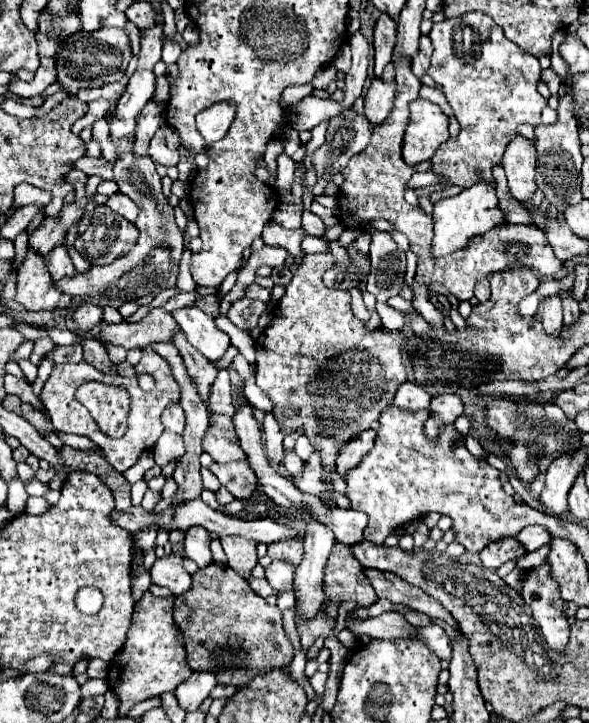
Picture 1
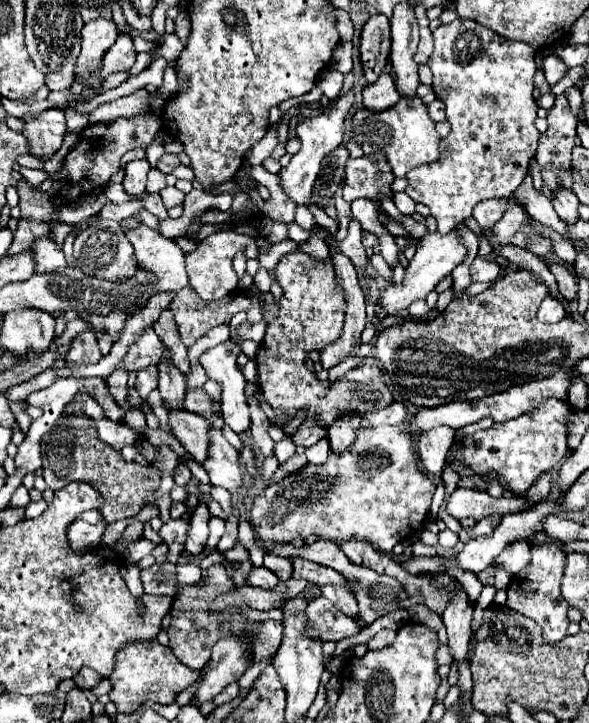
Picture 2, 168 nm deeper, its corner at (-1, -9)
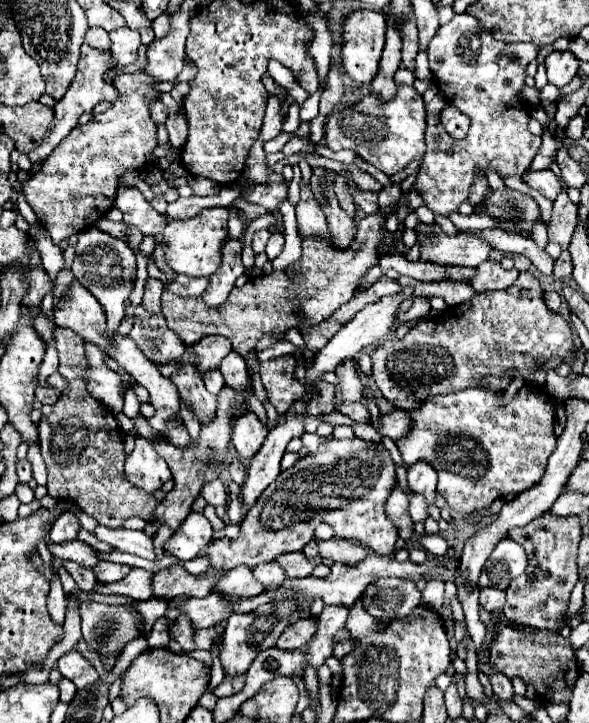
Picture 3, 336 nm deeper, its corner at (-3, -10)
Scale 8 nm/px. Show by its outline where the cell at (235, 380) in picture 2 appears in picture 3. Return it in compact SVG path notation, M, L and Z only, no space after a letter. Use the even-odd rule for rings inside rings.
M250 410L236 412L236 428L232 428L232 444L242 460L250 460L262 446L268 430Z

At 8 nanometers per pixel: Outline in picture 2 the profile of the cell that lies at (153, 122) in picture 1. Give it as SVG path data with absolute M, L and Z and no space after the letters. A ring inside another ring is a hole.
M138 159L138 161L130 161L124 169L126 177L124 177L124 189L130 195L140 195L146 187L146 175L150 171L150 165L146 159Z

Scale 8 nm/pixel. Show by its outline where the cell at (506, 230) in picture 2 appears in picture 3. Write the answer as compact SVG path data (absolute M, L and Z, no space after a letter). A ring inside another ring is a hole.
M418 224L414 228L416 244L420 246L420 260L448 266L480 266L488 254L490 244L474 234L448 236L438 224Z

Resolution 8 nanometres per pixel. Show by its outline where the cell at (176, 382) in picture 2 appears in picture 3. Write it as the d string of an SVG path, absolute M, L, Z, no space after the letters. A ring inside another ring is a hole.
M136 306L134 316L136 316L136 322L132 326L130 338L154 364L160 366L160 364L178 360L184 354L186 344L166 326L166 320L162 314L152 314L144 310L144 306Z

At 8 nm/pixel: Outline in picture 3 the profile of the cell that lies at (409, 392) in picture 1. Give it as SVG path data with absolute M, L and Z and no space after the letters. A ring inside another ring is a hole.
M342 402L338 410L340 410L340 414L352 418L354 422L364 422L364 424L366 424L366 420L370 416L370 412L366 410L366 406L362 402Z

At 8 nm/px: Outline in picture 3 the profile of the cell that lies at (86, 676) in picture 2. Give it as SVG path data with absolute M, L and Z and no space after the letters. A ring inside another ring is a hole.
M78 650L64 654L58 660L58 670L64 678L72 680L78 690L86 688L88 684L94 684L98 680L98 672L94 670L94 666L84 656L80 656Z

